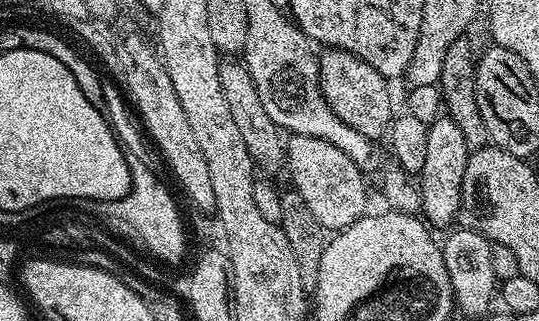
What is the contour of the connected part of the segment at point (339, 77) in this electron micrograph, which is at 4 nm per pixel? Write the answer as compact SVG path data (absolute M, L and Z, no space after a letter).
M337 47L325 50L326 54L318 57L318 81L322 85L322 93L326 96L328 107L344 119L350 127L356 127L365 137L377 138L377 133L385 134L390 128L390 85L387 78L376 71L364 59L352 55Z

